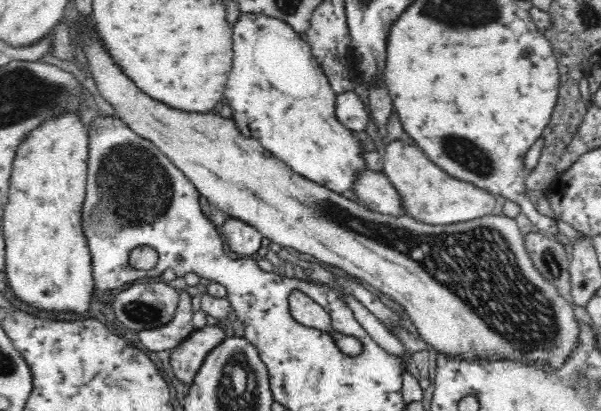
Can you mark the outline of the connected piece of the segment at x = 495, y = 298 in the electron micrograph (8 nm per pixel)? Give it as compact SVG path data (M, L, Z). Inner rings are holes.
M89 29L86 33L79 34L79 39L81 39L83 51L85 52L85 57L87 57L88 69L96 83L96 87L100 95L115 109L115 117L123 120L131 131L134 131L139 137L150 141L161 153L164 153L169 158L169 161L191 180L191 183L193 183L200 195L205 196L211 204L217 205L227 215L239 218L243 222L255 227L262 234L262 238L268 238L271 242L279 244L280 247L292 247L294 250L301 251L301 253L312 255L317 261L321 261L321 263L325 263L329 267L343 269L343 271L346 271L352 277L363 279L373 289L383 293L387 299L395 301L405 311L405 315L411 319L411 323L415 325L415 329L421 335L421 339L425 343L429 343L439 354L445 355L445 358L465 361L469 362L469 364L477 361L479 365L483 365L483 361L511 361L511 363L525 363L525 365L541 363L541 365L547 365L553 371L563 369L563 365L566 365L572 359L571 353L575 353L575 349L579 347L579 333L581 333L579 320L575 318L575 313L573 312L573 303L570 299L563 298L559 291L537 272L524 245L524 239L521 237L515 219L504 214L501 216L491 214L451 226L431 226L415 222L413 218L408 217L406 214L394 216L369 210L369 208L359 205L354 200L345 198L343 194L337 193L323 184L304 178L296 171L293 171L283 160L277 159L270 151L265 150L256 139L247 139L239 131L232 118L223 118L219 113L185 113L184 111L177 111L167 107L164 105L164 102L151 99L116 67L110 57L104 53L103 46L100 45L95 30Z

